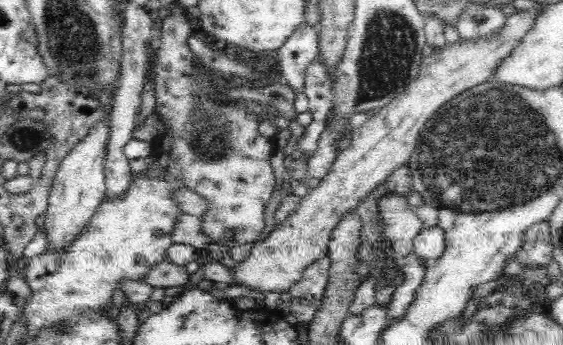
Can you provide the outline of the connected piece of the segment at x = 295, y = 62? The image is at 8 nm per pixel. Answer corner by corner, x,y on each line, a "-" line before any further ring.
306,23
296,27
293,36
290,36
277,50
282,76
297,96
296,114
302,114
308,110
309,102
302,83
305,82
305,72
316,54
320,54
320,35
316,34
315,28

